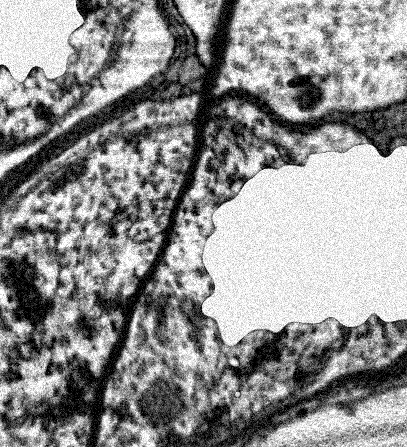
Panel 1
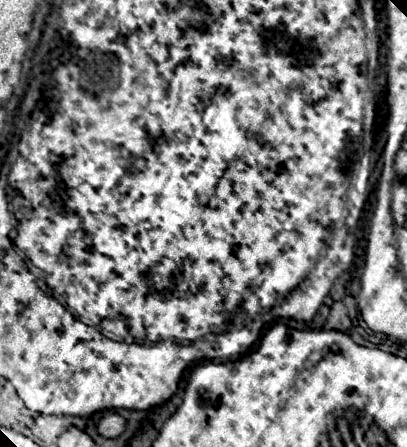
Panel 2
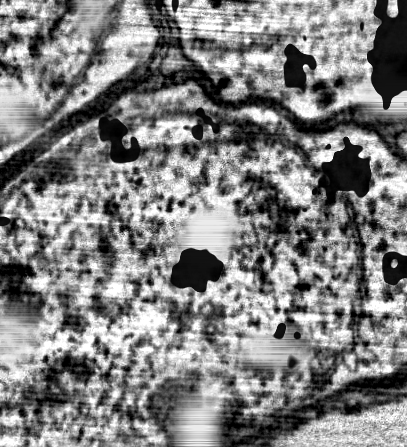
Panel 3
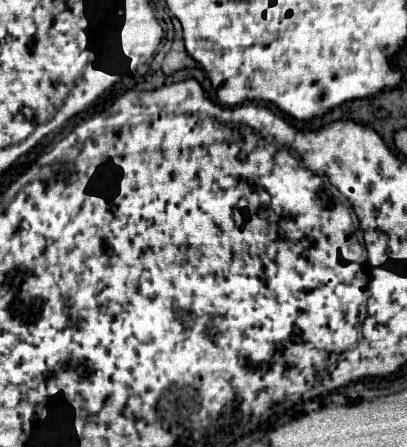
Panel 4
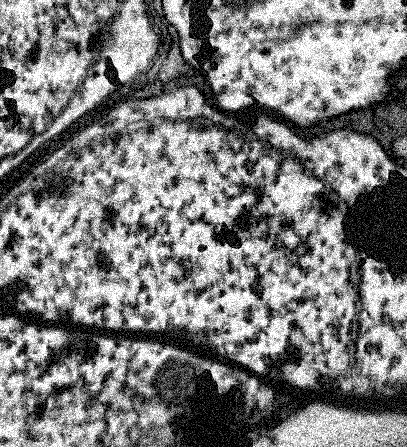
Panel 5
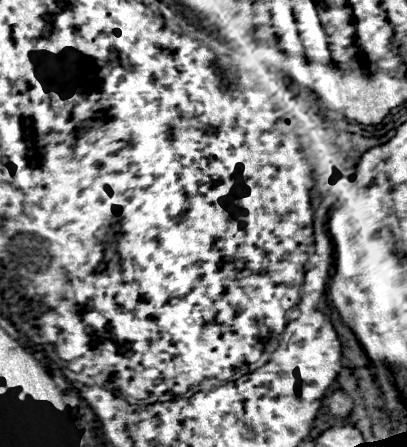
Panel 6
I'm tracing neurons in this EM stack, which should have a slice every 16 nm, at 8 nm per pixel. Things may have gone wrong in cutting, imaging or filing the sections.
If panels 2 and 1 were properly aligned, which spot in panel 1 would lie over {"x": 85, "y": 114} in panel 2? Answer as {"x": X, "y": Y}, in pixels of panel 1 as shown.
{"x": 195, "y": 385}

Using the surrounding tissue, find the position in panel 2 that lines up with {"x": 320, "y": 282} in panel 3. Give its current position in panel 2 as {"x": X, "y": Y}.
{"x": 79, "y": 263}

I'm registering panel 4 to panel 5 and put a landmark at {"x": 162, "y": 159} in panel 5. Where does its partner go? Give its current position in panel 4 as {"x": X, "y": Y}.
{"x": 160, "y": 154}

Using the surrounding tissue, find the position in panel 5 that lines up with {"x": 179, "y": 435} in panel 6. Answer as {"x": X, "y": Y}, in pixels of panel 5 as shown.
{"x": 395, "y": 326}

